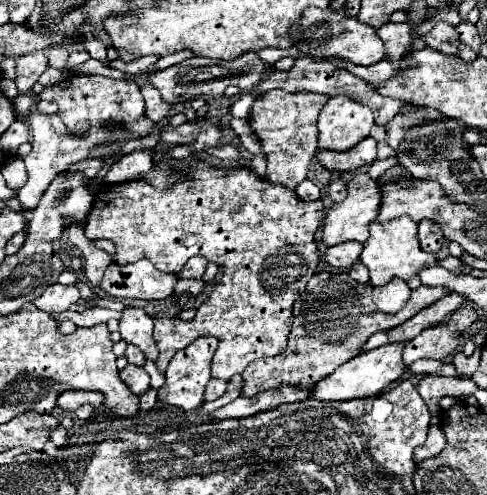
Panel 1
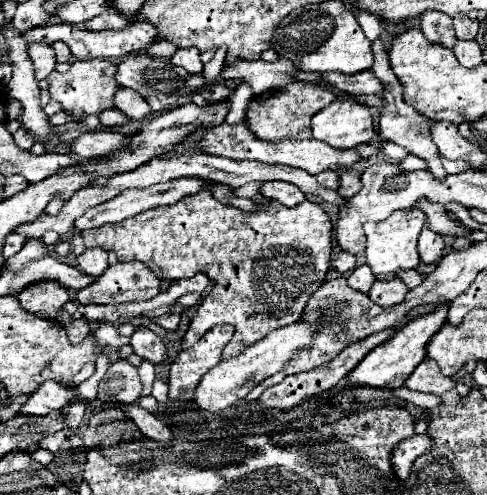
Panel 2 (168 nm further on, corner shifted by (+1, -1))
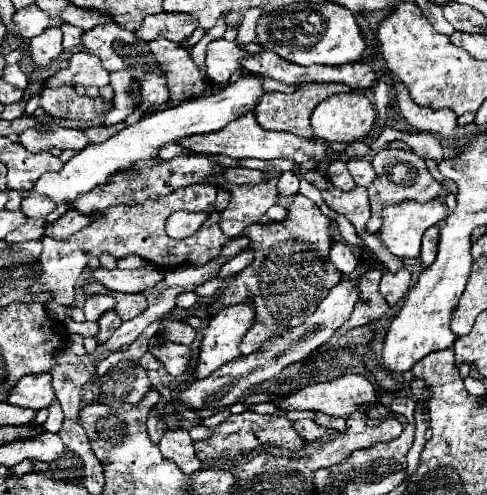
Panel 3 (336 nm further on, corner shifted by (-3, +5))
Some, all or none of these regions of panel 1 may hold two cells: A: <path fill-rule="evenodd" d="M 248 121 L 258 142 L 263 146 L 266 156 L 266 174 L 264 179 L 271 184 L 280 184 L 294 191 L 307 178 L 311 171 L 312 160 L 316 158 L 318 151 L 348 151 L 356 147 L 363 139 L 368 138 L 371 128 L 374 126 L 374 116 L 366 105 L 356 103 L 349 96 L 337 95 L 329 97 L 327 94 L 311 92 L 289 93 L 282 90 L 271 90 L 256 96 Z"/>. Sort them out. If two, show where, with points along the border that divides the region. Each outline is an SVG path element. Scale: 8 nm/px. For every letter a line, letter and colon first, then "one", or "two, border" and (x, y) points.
A: two, border (330, 98), (320, 109), (317, 116), (318, 150)

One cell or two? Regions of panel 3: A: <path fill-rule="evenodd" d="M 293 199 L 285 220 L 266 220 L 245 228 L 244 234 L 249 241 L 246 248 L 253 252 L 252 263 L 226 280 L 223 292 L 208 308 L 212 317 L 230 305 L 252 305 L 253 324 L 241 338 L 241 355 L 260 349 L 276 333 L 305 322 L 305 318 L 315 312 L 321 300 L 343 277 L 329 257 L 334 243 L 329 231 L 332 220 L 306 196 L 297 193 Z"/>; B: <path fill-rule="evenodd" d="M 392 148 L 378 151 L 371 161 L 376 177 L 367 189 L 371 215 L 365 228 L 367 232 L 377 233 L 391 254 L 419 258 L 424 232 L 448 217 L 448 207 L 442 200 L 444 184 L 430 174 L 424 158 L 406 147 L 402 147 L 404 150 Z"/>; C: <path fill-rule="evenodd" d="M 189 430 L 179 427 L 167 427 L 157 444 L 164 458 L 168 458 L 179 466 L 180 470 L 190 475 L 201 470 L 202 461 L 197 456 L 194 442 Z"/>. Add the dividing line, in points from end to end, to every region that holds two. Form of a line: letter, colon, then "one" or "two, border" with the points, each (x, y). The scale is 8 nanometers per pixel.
A: one
B: two, border (441, 200), (436, 198), (423, 203), (407, 200), (387, 205), (379, 214), (377, 233)
C: one

